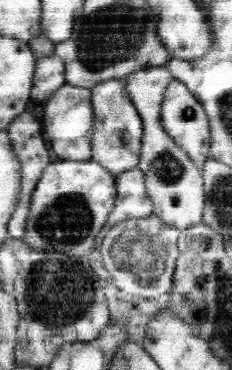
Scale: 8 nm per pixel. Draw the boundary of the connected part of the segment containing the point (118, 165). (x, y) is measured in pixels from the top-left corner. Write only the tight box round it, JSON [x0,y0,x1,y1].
[91,79,143,175]

